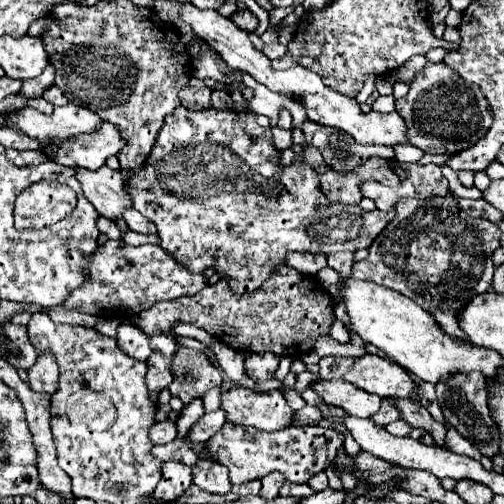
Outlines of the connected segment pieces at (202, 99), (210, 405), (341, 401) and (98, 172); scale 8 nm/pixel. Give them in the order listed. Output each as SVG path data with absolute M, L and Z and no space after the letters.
M191 77L189 83L179 91L179 99L181 105L187 109L209 109L209 101L211 101L211 89L197 77Z
M215 387L207 395L203 395L203 403L205 403L207 411L219 409L219 405L221 405L221 387Z
M313 381L309 383L309 389L313 389L319 397L323 397L325 403L345 409L349 415L358 418L370 418L381 407L381 397L367 393L351 383L343 381Z
M107 165L87 171L85 167L71 167L75 171L75 179L81 183L85 197L93 203L93 207L109 219L119 219L123 209L131 205L131 197L123 189L121 173L109 169Z

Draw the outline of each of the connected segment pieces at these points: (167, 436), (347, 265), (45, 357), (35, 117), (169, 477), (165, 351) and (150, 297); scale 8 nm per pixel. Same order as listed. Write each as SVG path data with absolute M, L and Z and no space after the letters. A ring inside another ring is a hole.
M169 419L167 421L161 421L161 423L155 423L151 427L151 441L155 445L167 445L167 443L171 443L175 439L175 435L177 435L175 423L169 421Z
M333 253L331 259L327 261L329 267L341 273L341 281L351 277L351 267L353 267L353 253Z
M41 351L35 365L27 371L27 375L29 375L29 383L35 391L55 393L59 369L57 369L55 357L51 355L51 351Z
M69 103L65 107L55 107L53 115L43 115L37 109L25 107L17 113L11 113L5 127L23 131L31 139L37 139L41 147L47 147L51 139L71 139L81 133L91 133L99 123L101 119L93 111Z
M167 461L163 463L161 479L153 491L153 497L157 501L169 503L177 499L183 491L187 491L191 485L191 467L179 461Z
M167 333L167 335L155 335L155 337L151 337L151 349L159 351L161 355L175 355L175 351L177 351L175 335Z
M107 241L105 245L97 247L91 255L89 263L91 279L81 285L79 289L71 291L67 301L63 303L67 309L81 309L83 313L91 315L113 315L117 307L123 307L123 317L139 315L143 309L153 307L165 299L179 299L185 295L199 293L207 285L207 277L203 273L192 274L183 271L167 251L159 245L141 245L133 247L125 241Z

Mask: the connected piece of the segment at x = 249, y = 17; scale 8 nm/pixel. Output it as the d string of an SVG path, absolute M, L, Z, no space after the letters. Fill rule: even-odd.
M251 11L235 13L235 15L231 15L231 19L235 21L237 27L241 27L241 29L245 29L245 31L255 31L257 25L259 25L259 19L257 19Z

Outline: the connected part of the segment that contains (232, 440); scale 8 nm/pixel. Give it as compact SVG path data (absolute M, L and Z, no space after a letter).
M225 423L219 433L215 433L207 447L211 457L229 467L231 483L247 483L261 479L271 471L279 471L289 483L307 483L319 471L325 471L329 463L335 461L337 449L343 443L343 433L327 427L287 427L283 431L259 431L251 427L239 427L235 423Z

